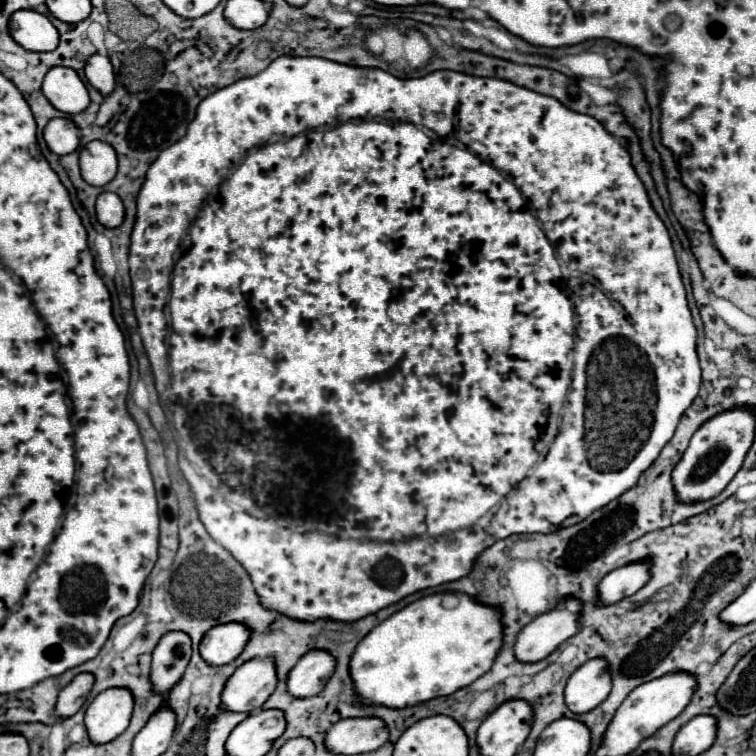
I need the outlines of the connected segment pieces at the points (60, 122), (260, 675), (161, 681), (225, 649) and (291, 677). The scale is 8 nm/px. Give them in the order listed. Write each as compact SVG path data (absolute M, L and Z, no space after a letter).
M50 119L44 127L44 141L56 155L68 155L78 149L78 127L70 119Z
M250 659L240 665L220 695L220 707L224 711L246 711L260 709L264 701L276 689L276 669L274 663L264 659Z
M182 631L166 633L152 653L152 671L150 683L152 691L164 695L180 683L184 669L190 661L190 637Z
M242 623L216 625L200 641L200 655L208 665L226 665L242 653L248 639L250 631Z
M310 651L288 673L286 689L296 699L318 695L324 689L326 681L332 677L334 669L336 661L326 651Z

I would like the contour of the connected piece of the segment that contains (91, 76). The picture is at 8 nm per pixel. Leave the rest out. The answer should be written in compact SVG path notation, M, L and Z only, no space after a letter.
M92 55L86 59L84 75L88 83L98 89L102 95L110 95L114 91L114 69L106 55Z

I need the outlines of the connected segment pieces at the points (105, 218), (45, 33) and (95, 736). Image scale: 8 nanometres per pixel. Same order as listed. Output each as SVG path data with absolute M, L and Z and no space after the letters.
M104 191L96 199L96 217L104 227L120 227L124 221L124 205L116 193Z
M32 9L12 13L8 23L12 39L28 51L54 51L58 47L58 31L46 15Z
M106 689L86 709L86 731L94 745L104 745L122 735L132 717L134 699L128 689Z

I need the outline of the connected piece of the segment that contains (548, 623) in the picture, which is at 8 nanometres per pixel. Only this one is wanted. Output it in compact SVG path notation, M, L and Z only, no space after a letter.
M562 599L556 609L536 617L522 627L514 643L514 657L520 663L536 663L548 657L560 643L578 633L578 611L582 609L576 599Z

